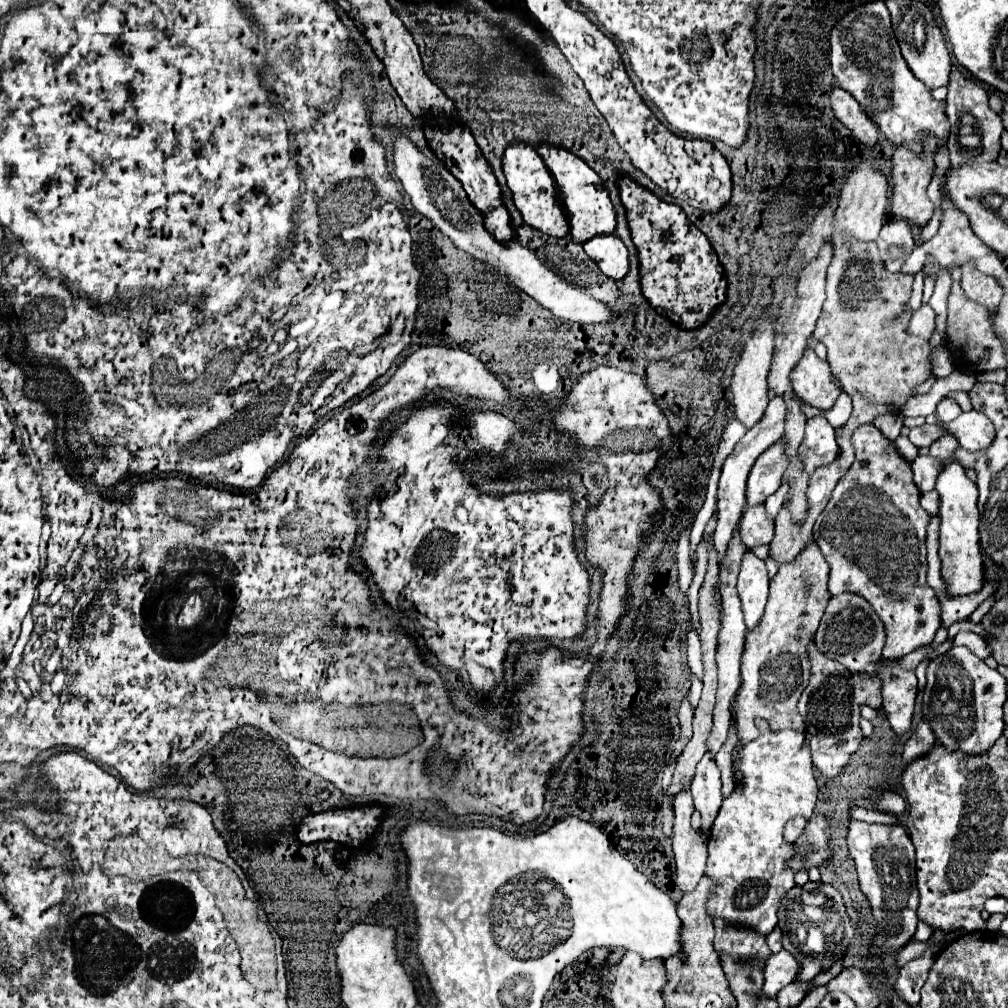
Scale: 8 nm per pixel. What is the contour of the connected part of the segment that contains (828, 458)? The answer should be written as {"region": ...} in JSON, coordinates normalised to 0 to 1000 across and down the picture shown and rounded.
{"region":[[[808,413],[800,419],[798,437],[792,444],[792,456],[796,458],[802,472],[808,470],[812,462],[823,460],[831,452],[831,440],[827,435],[827,425],[817,413]]]}

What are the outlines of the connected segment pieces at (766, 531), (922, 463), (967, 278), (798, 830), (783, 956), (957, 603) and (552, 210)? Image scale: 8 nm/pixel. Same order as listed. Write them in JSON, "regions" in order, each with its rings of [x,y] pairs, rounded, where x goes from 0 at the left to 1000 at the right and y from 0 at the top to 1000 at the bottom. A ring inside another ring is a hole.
{"regions":[[[[750,500],[736,508],[732,528],[734,528],[736,538],[742,544],[748,544],[754,540],[764,540],[768,534],[768,518],[762,516],[758,502]]],[[[911,452],[911,454],[905,458],[905,466],[907,466],[909,482],[911,482],[915,488],[927,486],[929,456],[925,456],[925,452]]],[[[964,260],[954,262],[952,268],[954,268],[954,288],[956,288],[956,292],[962,298],[988,308],[994,294],[996,294],[996,286],[992,286],[992,280],[986,278],[984,274],[972,272],[968,262],[964,262]]],[[[786,812],[783,813],[778,822],[778,832],[788,835],[794,829],[801,817],[799,812]]],[[[774,942],[772,946],[766,946],[766,952],[762,952],[758,960],[756,986],[762,990],[770,990],[770,986],[790,970],[790,964],[792,956],[784,944]]],[[[992,574],[978,578],[972,587],[960,589],[960,591],[931,591],[935,599],[935,621],[942,623],[944,619],[958,615],[980,591],[984,591],[992,579]]],[[[508,141],[500,149],[498,169],[508,190],[508,198],[518,212],[520,220],[544,234],[558,236],[563,232],[563,222],[560,222],[560,210],[552,206],[552,187],[548,187],[548,175],[540,167],[540,161],[532,153],[532,147],[524,141]]]]}

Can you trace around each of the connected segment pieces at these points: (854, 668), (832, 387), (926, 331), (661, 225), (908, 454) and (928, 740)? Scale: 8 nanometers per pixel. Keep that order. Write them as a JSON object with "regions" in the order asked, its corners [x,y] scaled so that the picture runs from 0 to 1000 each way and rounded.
{"regions":[[[[837,587],[833,591],[823,593],[823,597],[817,605],[817,611],[813,615],[813,623],[808,631],[810,643],[819,653],[833,657],[843,667],[853,667],[861,659],[873,655],[877,637],[879,637],[879,627],[877,627],[875,615],[871,613],[867,603],[855,591],[845,589],[845,587]]],[[[800,343],[798,353],[784,369],[788,389],[813,407],[823,407],[833,393],[833,383],[827,381],[827,371],[819,357],[813,357],[808,345]]],[[[915,302],[907,312],[905,312],[905,317],[901,321],[901,327],[905,331],[911,331],[919,337],[923,337],[923,331],[927,327],[927,317],[929,317],[929,310],[921,304],[921,302]]],[[[613,175],[613,190],[635,256],[637,292],[655,313],[675,325],[694,325],[720,294],[718,266],[702,236],[681,216],[675,204],[661,202],[625,175]]],[[[891,433],[891,435],[889,435],[889,444],[891,444],[891,448],[893,448],[901,458],[905,458],[905,456],[911,452],[911,444],[909,444],[899,433]]],[[[915,712],[915,716],[911,718],[911,722],[905,726],[905,730],[899,734],[897,744],[895,744],[895,754],[907,754],[909,750],[917,750],[917,746],[921,746],[921,742],[927,738],[927,726],[921,718],[921,714]]]]}

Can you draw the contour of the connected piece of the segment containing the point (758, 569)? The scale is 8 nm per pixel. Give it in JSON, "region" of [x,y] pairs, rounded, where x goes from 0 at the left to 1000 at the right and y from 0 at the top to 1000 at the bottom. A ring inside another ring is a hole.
{"region":[[[740,546],[736,554],[736,563],[732,569],[732,589],[736,595],[740,623],[746,625],[758,609],[762,595],[762,565],[758,556],[752,554],[746,546]]]}

